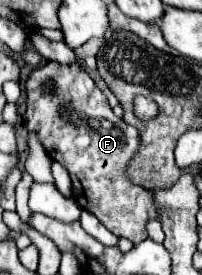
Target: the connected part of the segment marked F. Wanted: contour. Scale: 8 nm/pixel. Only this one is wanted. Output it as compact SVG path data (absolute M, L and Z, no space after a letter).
M46 62L26 80L28 130L36 132L52 160L58 160L72 178L72 194L80 208L92 212L110 232L134 244L148 238L146 224L158 218L152 192L132 184L126 166L140 146L140 134L116 118L106 96L80 64Z

